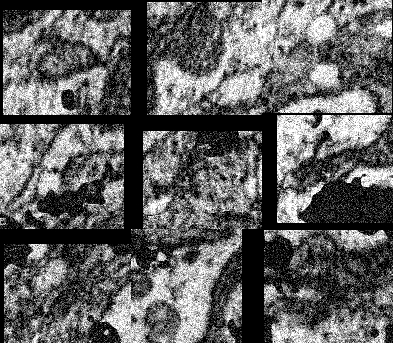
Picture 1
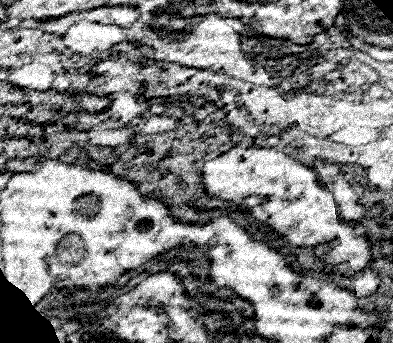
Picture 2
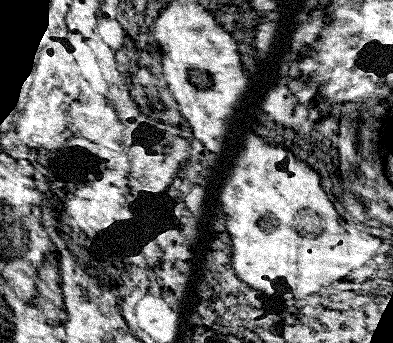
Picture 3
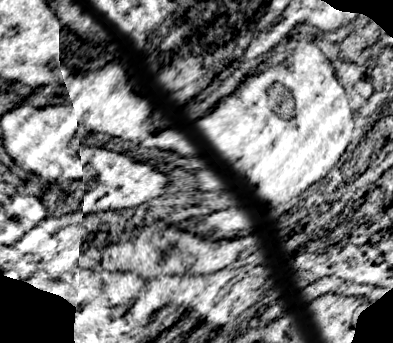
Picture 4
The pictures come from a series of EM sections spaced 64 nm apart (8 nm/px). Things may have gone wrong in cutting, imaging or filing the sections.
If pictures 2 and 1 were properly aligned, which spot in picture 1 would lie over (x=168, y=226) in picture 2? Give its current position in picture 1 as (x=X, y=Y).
(x=212, y=237)

